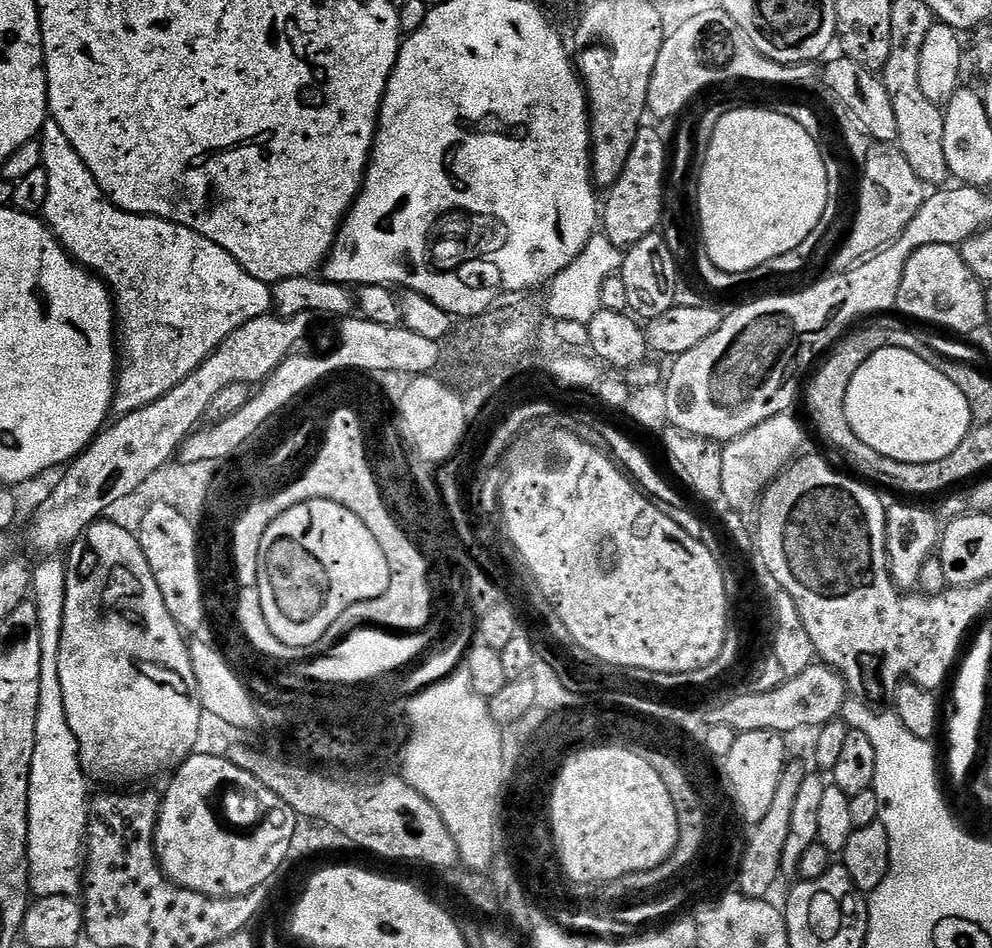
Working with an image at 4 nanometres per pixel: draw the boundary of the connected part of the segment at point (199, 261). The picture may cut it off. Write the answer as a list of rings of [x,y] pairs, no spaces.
[[[47,120],[39,137],[42,146],[40,167],[46,170],[46,202],[42,219],[56,241],[82,268],[99,276],[108,285],[114,305],[114,324],[118,329],[118,371],[116,392],[112,395],[112,412],[117,417],[142,410],[150,402],[158,402],[162,394],[170,394],[182,378],[190,378],[210,354],[238,326],[273,311],[272,288],[250,274],[218,242],[202,238],[186,226],[178,226],[157,216],[139,216],[112,204],[94,182],[78,152],[70,146],[58,122]]]

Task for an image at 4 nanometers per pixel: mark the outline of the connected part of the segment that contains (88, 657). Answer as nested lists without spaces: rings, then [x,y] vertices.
[[[101,518],[90,525],[67,549],[66,563],[66,602],[64,603],[64,625],[60,639],[58,654],[58,678],[62,686],[62,698],[66,706],[66,718],[70,722],[70,730],[74,730],[74,738],[80,747],[80,766],[93,781],[96,780],[144,780],[163,768],[171,769],[179,766],[197,751],[199,745],[199,716],[202,709],[200,693],[196,690],[194,666],[190,644],[187,644],[185,633],[174,622],[170,610],[166,610],[166,602],[162,598],[162,590],[158,590],[158,582],[146,562],[146,554],[142,554],[142,546],[137,533],[112,524],[107,518]]]

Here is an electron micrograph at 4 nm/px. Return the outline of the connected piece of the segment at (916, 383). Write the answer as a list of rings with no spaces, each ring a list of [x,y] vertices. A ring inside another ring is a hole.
[[[901,348],[878,350],[858,366],[858,374],[846,390],[846,418],[870,450],[878,450],[894,462],[915,464],[950,458],[974,423],[966,394],[942,370]]]

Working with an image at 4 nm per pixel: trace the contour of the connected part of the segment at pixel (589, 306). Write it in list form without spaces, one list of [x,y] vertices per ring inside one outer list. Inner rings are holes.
[[[602,232],[593,235],[590,242],[586,244],[585,250],[582,250],[582,254],[566,270],[562,270],[556,275],[554,284],[547,289],[546,306],[552,316],[551,319],[553,321],[575,320],[588,325],[594,315],[602,310],[602,282],[606,282],[606,278],[619,273],[623,264],[623,249],[614,246]]]

